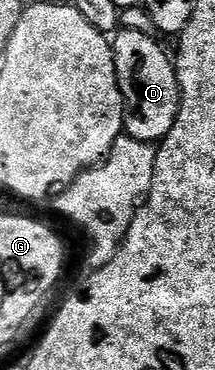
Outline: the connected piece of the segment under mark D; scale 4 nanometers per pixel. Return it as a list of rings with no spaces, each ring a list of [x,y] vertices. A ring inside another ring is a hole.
[[[125,29],[119,30],[112,39],[118,84],[126,102],[125,134],[131,135],[136,141],[155,145],[165,139],[172,125],[176,125],[182,104],[182,91],[178,88],[174,59],[166,56],[165,49],[157,42],[159,40],[155,36]]]

